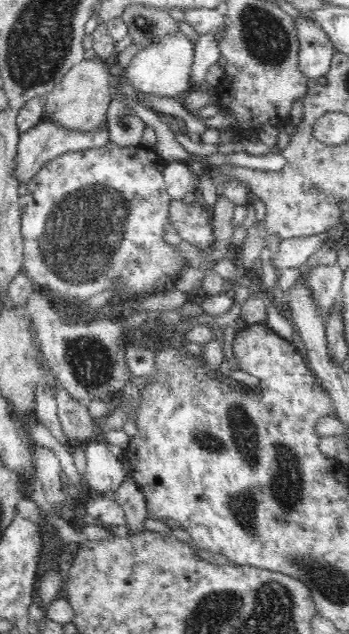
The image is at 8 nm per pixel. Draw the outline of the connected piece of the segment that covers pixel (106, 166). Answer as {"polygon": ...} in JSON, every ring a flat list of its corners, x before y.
{"polygon":[[109,142,101,148,66,152,44,164,43,168,37,172,37,176,33,176,26,184,26,194,20,197,19,202,22,213,21,234,24,246,22,270,30,278,30,281,46,293,53,292,86,299,99,294,99,292,105,292,105,290,117,290,119,295,123,294,127,300,130,300,133,297,156,291,155,286,163,275,180,275,188,266,186,260,177,247,165,243,162,237,170,214,170,203,172,202,164,181,166,163,153,149,147,149,141,145,121,148,117,147,113,142]]}

